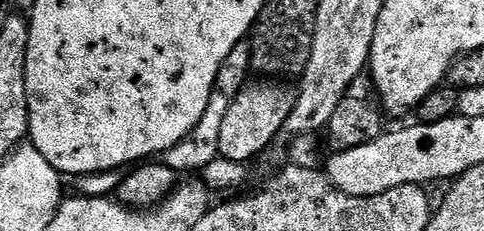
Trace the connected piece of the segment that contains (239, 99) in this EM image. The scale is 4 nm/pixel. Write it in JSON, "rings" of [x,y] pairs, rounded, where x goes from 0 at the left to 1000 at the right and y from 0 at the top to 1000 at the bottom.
{"rings":[[[535,346],[525,364],[508,364],[486,411],[469,468],[461,545],[455,558],[455,680],[498,706],[521,706],[529,667],[539,667],[572,597],[572,576],[589,563],[593,519],[610,468],[612,403],[603,385],[579,372],[572,346]]]}

